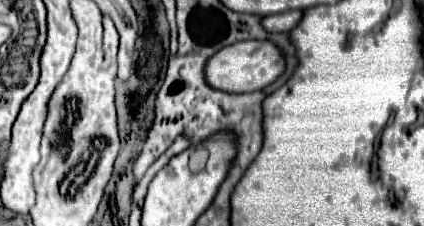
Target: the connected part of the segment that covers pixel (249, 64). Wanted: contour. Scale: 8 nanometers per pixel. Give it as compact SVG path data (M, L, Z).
M241 41L217 51L209 65L205 67L207 83L215 89L223 89L229 93L249 93L261 91L271 85L277 77L285 73L285 55L283 51L271 41Z

